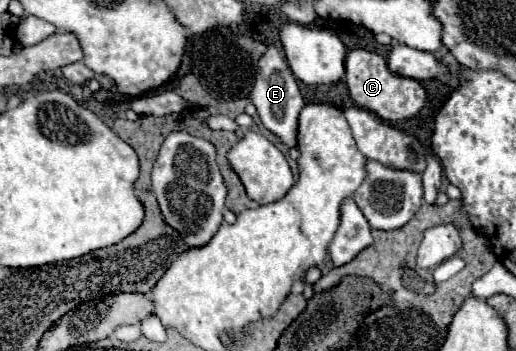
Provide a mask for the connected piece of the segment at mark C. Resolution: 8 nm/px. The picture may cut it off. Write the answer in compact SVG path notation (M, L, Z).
M355 48L345 58L345 82L351 98L359 108L367 108L375 112L379 118L387 122L407 120L415 116L425 104L425 88L413 78L401 78L389 72L385 56L377 52L369 52L365 48Z

